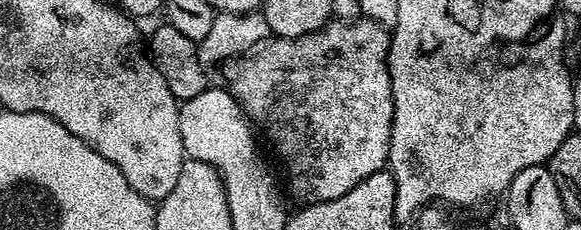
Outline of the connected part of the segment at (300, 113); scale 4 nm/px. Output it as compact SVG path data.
M364 17L349 22L329 21L324 24L323 29L312 31L309 35L304 35L298 39L283 39L280 37L270 37L262 39L257 47L252 47L244 55L238 55L235 59L230 59L224 68L227 90L239 100L246 116L259 128L260 134L269 138L269 143L273 146L273 151L285 162L285 175L289 178L289 187L298 195L305 199L306 204L323 203L331 201L337 197L343 197L351 193L365 179L371 177L376 171L386 170L389 162L389 146L391 145L391 129L393 128L393 86L389 80L389 40L390 32L382 24L374 19Z

